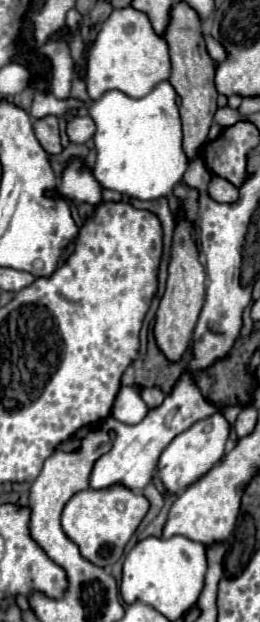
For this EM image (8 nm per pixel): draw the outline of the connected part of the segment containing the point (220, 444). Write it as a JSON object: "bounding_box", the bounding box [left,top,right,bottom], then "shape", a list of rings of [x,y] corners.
{"bounding_box":[157,413,229,495],"shape":[[[215,413],[207,419],[197,421],[195,425],[191,425],[187,431],[179,433],[161,453],[159,461],[157,461],[157,473],[165,485],[167,495],[179,495],[183,493],[189,485],[193,485],[195,481],[199,481],[215,463],[221,461],[221,457],[225,455],[225,443],[229,439],[229,423],[221,413]]]}

